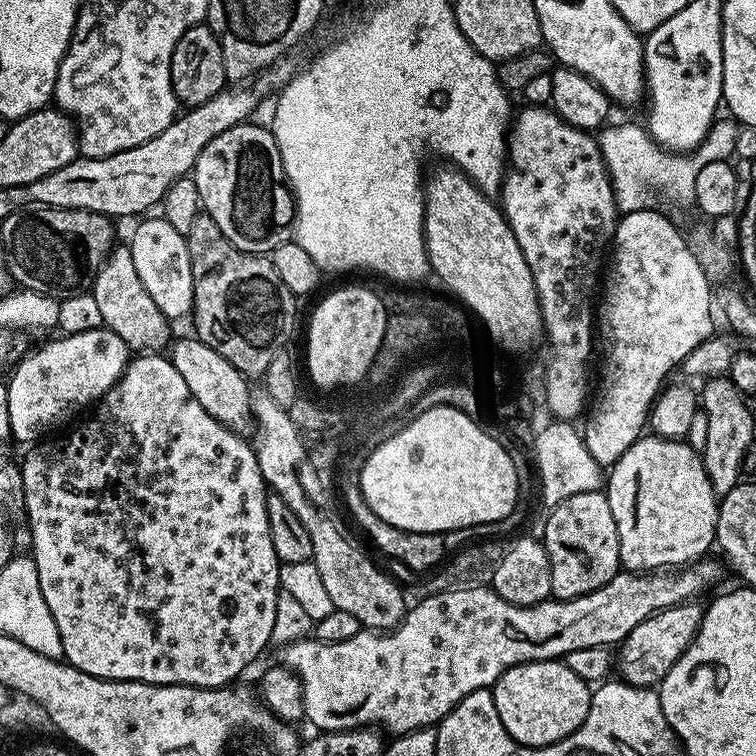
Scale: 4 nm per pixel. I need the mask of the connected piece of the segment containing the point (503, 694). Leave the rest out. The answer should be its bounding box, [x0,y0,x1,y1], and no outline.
[490,660,593,748]

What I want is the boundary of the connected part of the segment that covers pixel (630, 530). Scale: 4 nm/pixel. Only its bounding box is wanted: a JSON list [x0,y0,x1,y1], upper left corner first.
[606,435,718,572]

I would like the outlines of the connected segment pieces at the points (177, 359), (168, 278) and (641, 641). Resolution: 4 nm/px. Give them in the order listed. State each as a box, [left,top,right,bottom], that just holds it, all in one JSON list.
[[170,334,254,434],[130,218,192,322],[618,602,704,688]]

